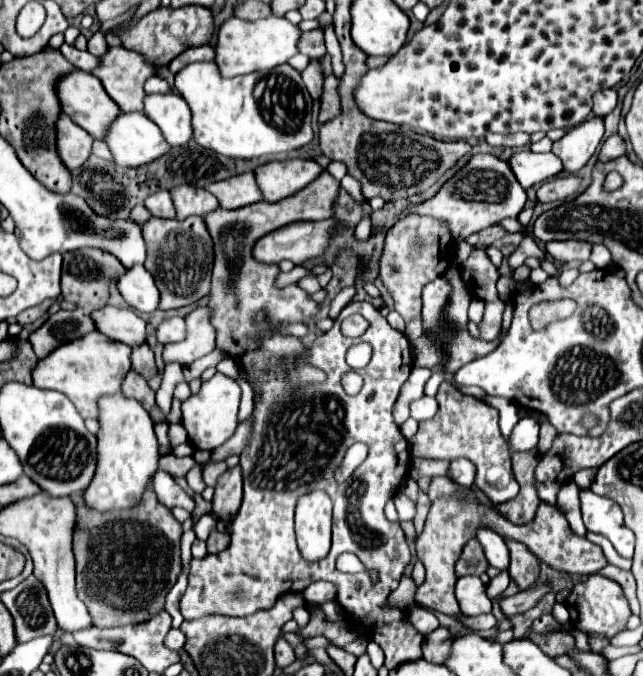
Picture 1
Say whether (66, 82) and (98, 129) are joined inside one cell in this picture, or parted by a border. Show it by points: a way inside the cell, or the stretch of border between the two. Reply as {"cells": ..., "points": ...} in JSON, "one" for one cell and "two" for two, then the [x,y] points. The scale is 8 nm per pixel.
{"cells":"one","points":[[84,106]]}

